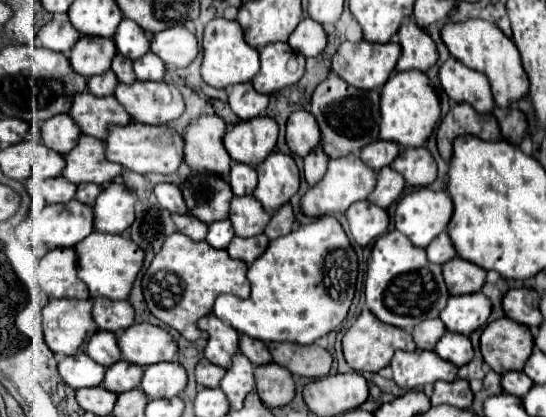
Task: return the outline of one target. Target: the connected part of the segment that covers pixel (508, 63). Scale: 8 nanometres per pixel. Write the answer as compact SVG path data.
M468 20L468 22L454 22L446 24L442 30L442 40L448 46L450 54L466 64L472 70L478 70L486 74L492 86L492 94L496 100L496 106L508 108L512 102L524 98L528 94L528 76L522 68L520 52L516 44L504 36L504 32L486 20Z

